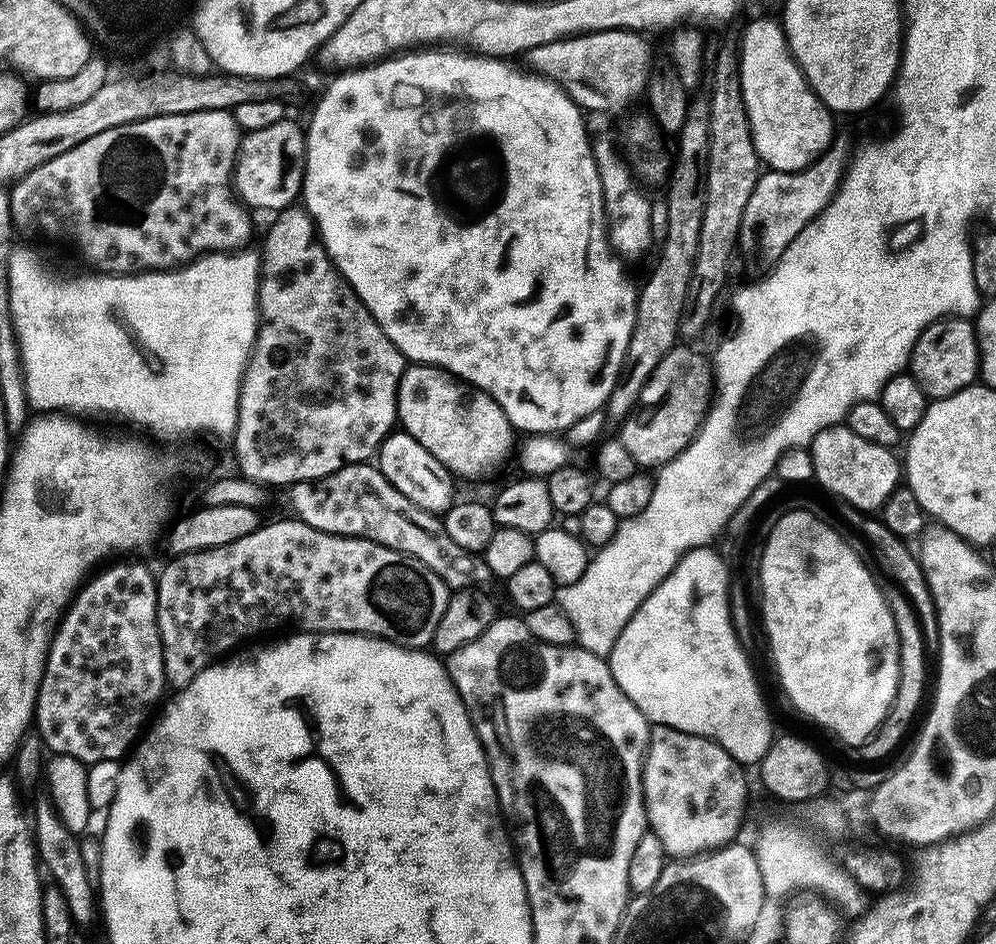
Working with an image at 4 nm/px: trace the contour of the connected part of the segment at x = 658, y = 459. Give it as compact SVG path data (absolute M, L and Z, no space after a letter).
M675 346L658 362L658 366L650 374L649 380L645 382L644 389L641 390L640 400L631 415L623 423L618 432L618 439L626 450L630 450L630 458L641 469L656 470L668 464L682 450L686 450L691 444L696 433L700 430L700 425L707 416L709 407L714 399L714 368L700 352L695 352L692 348L681 348Z

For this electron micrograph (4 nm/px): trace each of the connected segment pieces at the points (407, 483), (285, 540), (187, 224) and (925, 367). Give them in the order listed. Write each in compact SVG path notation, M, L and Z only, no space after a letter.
M396 430L385 438L378 449L378 467L394 490L406 494L406 498L422 510L443 514L457 499L456 488L452 485L453 474L408 432Z
M289 518L289 520L276 520L273 524L265 523L263 526L258 527L254 530L254 534L246 534L246 538L238 538L234 542L230 542L226 546L214 546L213 548L207 548L201 552L186 552L180 555L177 555L176 560L172 560L168 565L165 566L161 572L158 572L158 579L156 582L156 625L160 631L160 641L162 642L162 658L164 659L164 679L169 685L173 684L173 689L179 690L186 687L190 682L194 682L194 678L203 670L203 668L208 667L209 664L217 663L221 658L227 657L228 652L231 648L236 648L239 646L243 640L248 640L251 636L256 636L259 632L272 632L275 628L284 628L289 624L289 629L299 630L302 632L359 632L361 636L376 636L379 640L391 640L394 644L400 644L404 648L414 648L417 650L424 650L429 647L434 638L434 634L438 630L438 622L442 622L442 614L446 610L448 605L448 598L450 595L450 590L442 582L442 578L438 578L438 574L434 574L427 568L424 563L420 560L416 560L413 556L407 556L402 554L398 550L390 550L386 546L381 544L376 544L372 540L357 540L355 536L331 536L328 532L323 532L322 530L314 530L310 526L306 526L302 521Z
M222 109L150 117L148 120L106 129L96 137L88 138L73 149L66 150L61 156L50 158L44 164L38 165L15 183L16 189L10 192L11 225L17 233L40 231L48 240L57 240L60 244L69 244L70 247L77 248L81 258L92 267L89 269L99 270L104 274L131 276L142 272L171 272L180 270L209 254L239 253L248 248L248 239L252 236L253 216L234 191L236 157L240 155L241 139L242 130L236 124L231 111Z
M968 318L935 320L919 336L912 347L910 375L922 386L929 401L941 400L963 388L969 388L980 370L980 351L976 345L976 329Z

